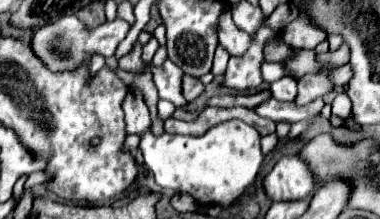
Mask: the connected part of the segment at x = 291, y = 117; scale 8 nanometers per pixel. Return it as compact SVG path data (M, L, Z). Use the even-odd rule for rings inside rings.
M268 98L264 104L256 106L254 112L262 118L270 118L272 122L288 122L288 124L296 124L308 118L314 118L320 114L320 110L324 108L324 100L318 98L306 106L296 106L294 102L280 102L274 98Z

